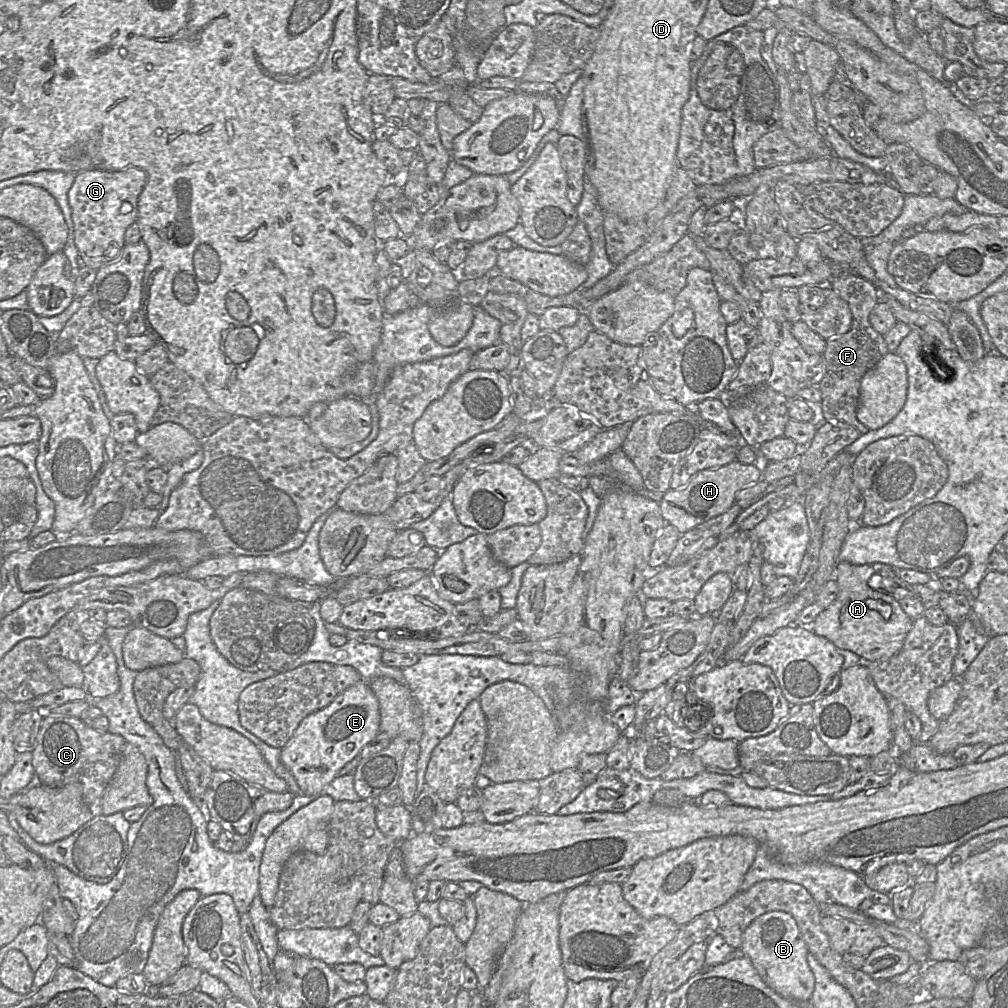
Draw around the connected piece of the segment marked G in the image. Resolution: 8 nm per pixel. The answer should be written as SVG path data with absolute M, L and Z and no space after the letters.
M138 167L76 173L67 196L74 225L74 242L88 267L97 271L120 258L125 245L125 231L136 222L138 198L146 182L147 173Z

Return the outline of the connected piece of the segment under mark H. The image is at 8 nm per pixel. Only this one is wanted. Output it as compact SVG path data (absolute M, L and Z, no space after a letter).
M735 460L720 468L704 469L696 473L689 483L681 489L669 489L660 501L660 511L667 522L683 534L697 525L726 512L735 502L735 496L745 486L762 479L759 461L744 464Z

